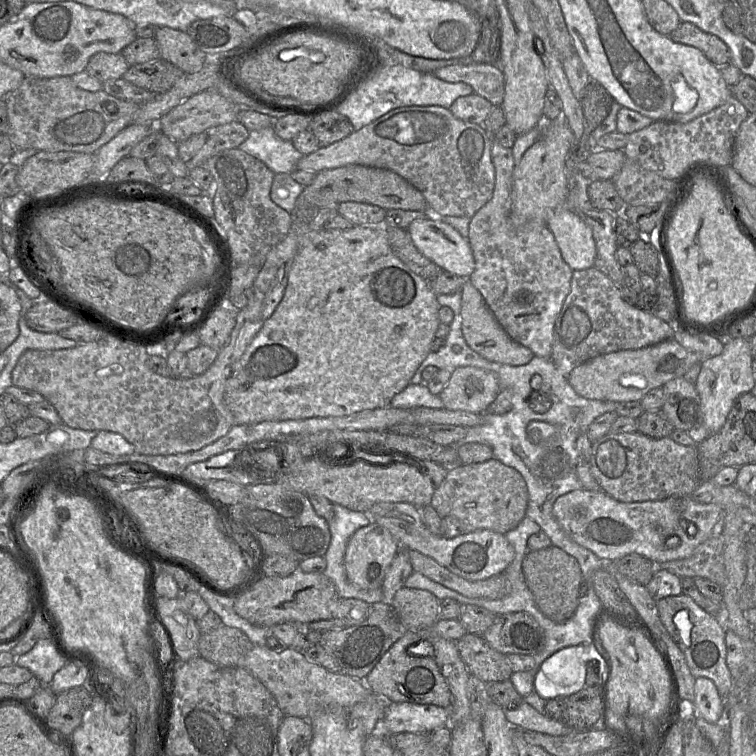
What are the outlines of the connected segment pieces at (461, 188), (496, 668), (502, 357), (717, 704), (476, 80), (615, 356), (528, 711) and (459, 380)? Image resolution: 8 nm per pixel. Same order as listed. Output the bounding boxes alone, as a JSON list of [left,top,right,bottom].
[[296,106,495,218],[456,633,513,685],[461,280,534,365],[694,678,724,723],[433,62,505,106],[568,339,703,403],[504,700,578,736],[439,366,499,413]]

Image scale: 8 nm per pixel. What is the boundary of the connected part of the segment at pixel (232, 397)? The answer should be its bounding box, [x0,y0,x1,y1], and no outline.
[224,221,441,424]

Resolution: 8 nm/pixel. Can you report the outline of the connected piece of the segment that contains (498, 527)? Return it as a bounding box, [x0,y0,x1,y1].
[431,458,528,534]

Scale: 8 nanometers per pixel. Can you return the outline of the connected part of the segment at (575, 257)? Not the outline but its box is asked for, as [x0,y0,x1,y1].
[545,206,596,271]

